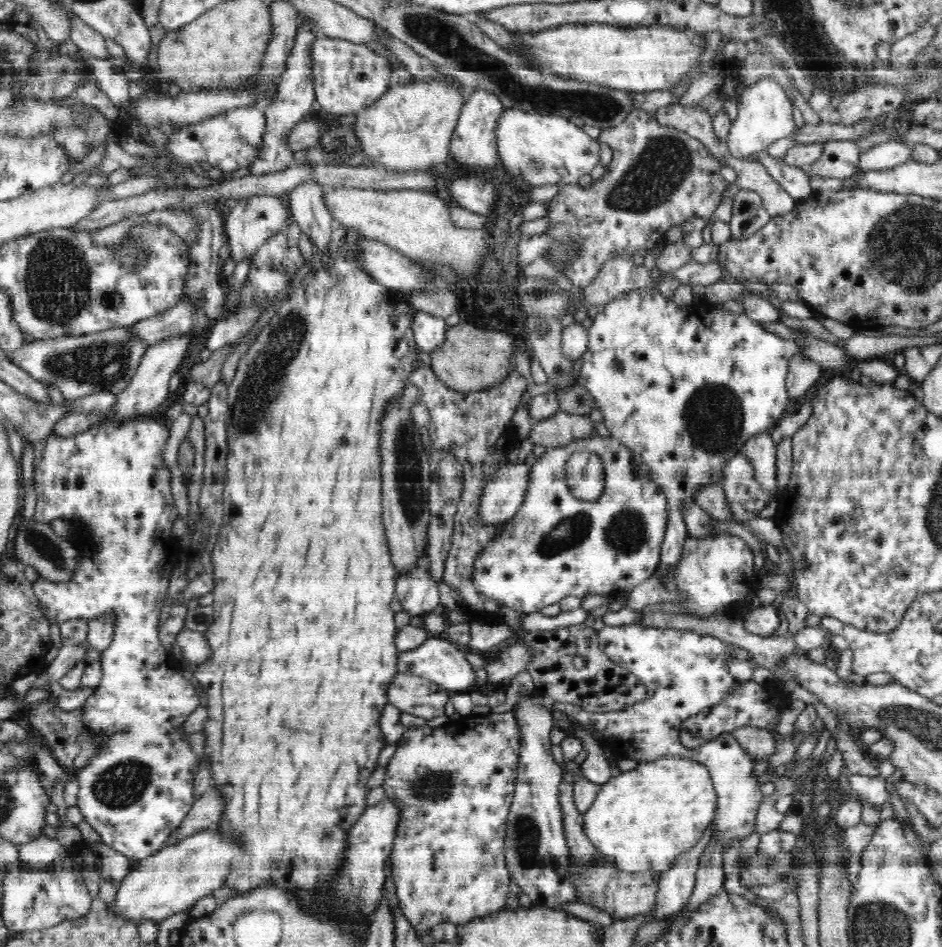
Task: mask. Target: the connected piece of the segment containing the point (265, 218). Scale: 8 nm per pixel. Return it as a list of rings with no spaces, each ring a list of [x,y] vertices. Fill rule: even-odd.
[[[249,196],[236,200],[236,205],[229,210],[226,217],[226,236],[231,248],[231,258],[236,263],[250,259],[270,236],[285,227],[288,217],[292,217],[292,211],[285,210],[277,196]]]

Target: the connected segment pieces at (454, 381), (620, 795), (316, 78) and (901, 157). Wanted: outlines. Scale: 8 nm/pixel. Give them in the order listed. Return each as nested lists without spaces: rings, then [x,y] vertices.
[[[460,324],[445,330],[443,343],[429,354],[430,366],[438,380],[455,391],[472,392],[491,387],[511,371],[514,372],[514,366],[510,366],[512,350],[514,340],[510,333],[480,330],[470,324]]]
[[[666,756],[647,763],[640,763],[635,769],[621,772],[620,775],[613,776],[604,784],[601,784],[599,794],[596,795],[590,808],[583,813],[585,833],[597,850],[603,854],[604,858],[616,868],[619,868],[620,871],[624,870],[626,872],[636,873],[653,870],[663,873],[669,869],[678,855],[684,854],[689,848],[694,848],[701,841],[706,830],[708,830],[708,824],[712,824],[712,818],[714,818],[714,812],[717,808],[717,792],[714,786],[712,786],[712,783],[712,773],[706,768],[706,765],[690,758]]]
[[[318,36],[310,49],[315,100],[328,118],[356,114],[363,108],[370,107],[395,83],[392,65],[364,44],[329,37],[322,40]]]
[[[889,141],[874,145],[862,154],[862,168],[870,171],[886,171],[912,158],[912,146],[901,141]]]

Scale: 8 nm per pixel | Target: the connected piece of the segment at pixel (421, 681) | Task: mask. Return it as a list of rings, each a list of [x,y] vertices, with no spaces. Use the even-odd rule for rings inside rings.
[[[397,673],[386,696],[388,703],[398,707],[403,713],[430,720],[444,714],[444,706],[450,695],[442,685],[434,684],[423,676]]]

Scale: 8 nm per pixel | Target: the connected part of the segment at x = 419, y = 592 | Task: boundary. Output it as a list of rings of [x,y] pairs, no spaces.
[[[422,554],[411,571],[397,577],[395,596],[402,603],[403,611],[412,616],[432,614],[436,606],[441,608],[439,586],[430,577],[428,564],[428,554]]]

